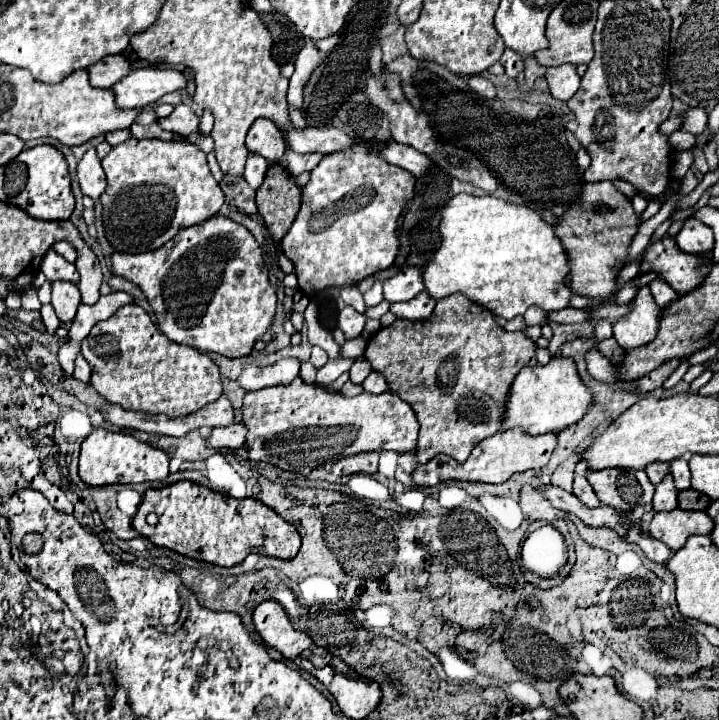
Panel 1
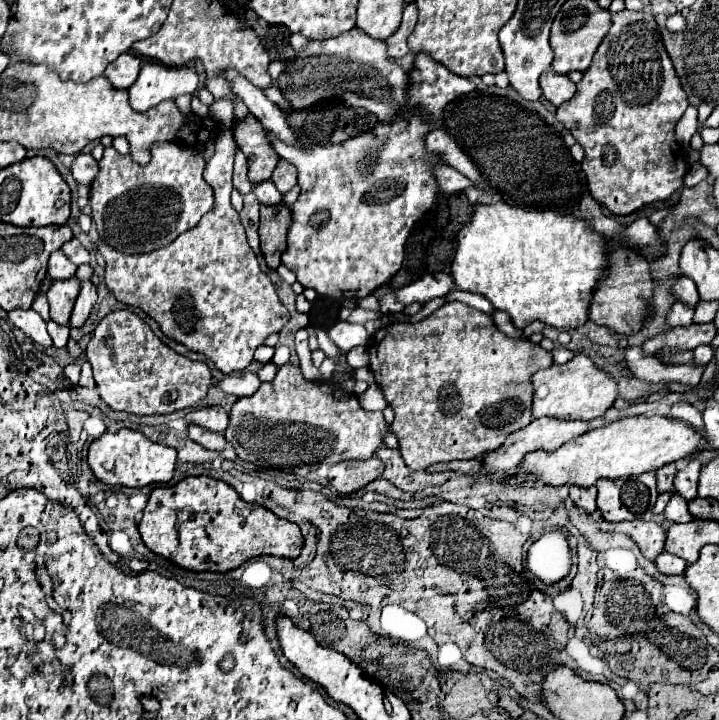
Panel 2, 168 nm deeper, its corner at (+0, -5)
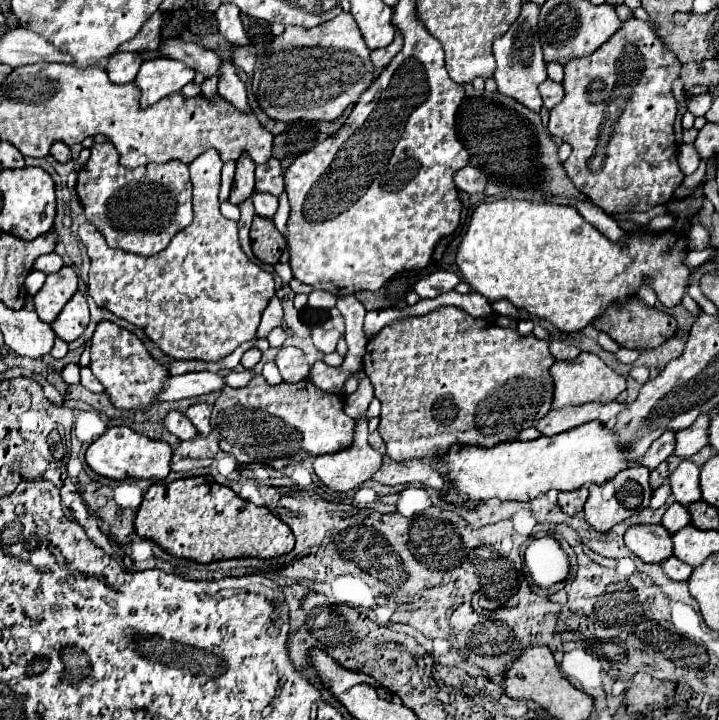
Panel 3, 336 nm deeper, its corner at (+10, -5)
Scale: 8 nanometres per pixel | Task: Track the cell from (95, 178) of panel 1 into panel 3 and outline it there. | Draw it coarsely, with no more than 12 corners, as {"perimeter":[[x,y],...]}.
{"perimeter":[[54,143],[50,149],[58,163],[72,161],[70,149],[64,143]]}

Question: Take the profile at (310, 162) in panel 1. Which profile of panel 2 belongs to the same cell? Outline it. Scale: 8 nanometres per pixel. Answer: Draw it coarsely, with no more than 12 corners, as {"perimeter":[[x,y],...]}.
{"perimeter":[[278,161],[272,183],[280,193],[296,185],[296,167]]}

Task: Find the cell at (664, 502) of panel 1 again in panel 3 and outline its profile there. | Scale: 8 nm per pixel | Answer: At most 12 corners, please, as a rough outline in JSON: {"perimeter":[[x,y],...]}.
{"perimeter":[[670,503],[662,525],[676,533],[690,523],[690,513],[680,503]]}

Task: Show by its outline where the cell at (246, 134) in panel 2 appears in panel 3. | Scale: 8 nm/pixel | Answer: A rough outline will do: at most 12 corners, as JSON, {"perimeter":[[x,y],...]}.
{"perimeter":[[236,161],[230,203],[240,205],[254,193],[254,161]]}

